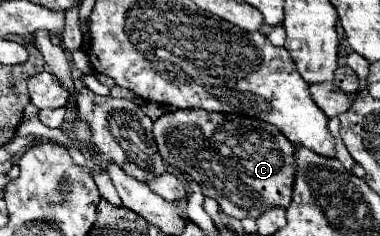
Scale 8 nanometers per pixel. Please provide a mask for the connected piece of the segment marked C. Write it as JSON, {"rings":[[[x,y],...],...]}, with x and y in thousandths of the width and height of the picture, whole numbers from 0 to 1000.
{"rings":[[[487,462],[434,479],[403,521],[403,572],[429,682],[524,775],[539,835],[571,843],[587,903],[639,928],[682,919],[697,886],[766,860],[771,606],[718,530],[650,487]]]}

